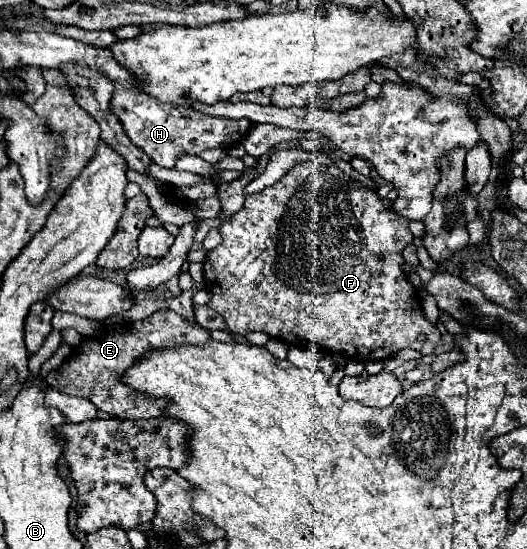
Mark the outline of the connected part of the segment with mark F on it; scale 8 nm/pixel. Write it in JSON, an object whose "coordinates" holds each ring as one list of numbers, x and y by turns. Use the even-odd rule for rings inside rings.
{"coordinates":[[303,161,299,165,295,165,281,181,277,181,275,185,263,189,261,193,255,193,251,197,245,199,245,205,239,213,235,213,229,221,225,221,221,225,221,245,215,247,213,251,207,253,205,259,205,267,203,267,203,277,205,277,205,289,211,293,211,301,207,303,211,309,215,309,219,315,223,315,227,327,231,333,237,335,247,335,251,331,261,331,267,333,273,339,279,339,287,345,301,345,301,343,311,343,317,345,321,349,327,351,343,351,343,355,347,355,353,361,383,361,391,355,395,355,395,351,411,347,423,355,433,353,435,345,439,343,441,335,437,331,437,327,433,327,427,319,425,313,421,309,421,299,419,299,419,291,407,281,407,273,403,271,403,257,401,251,403,247,407,247,413,241,413,235,409,231,409,221,401,219,401,215,385,209,385,205,379,201,377,193,373,193,371,189,367,189,365,185,357,183,355,179,351,179,349,175,345,175,339,167,335,165,325,165,319,161],[419,335,425,335,427,339,423,343,417,343]]}

